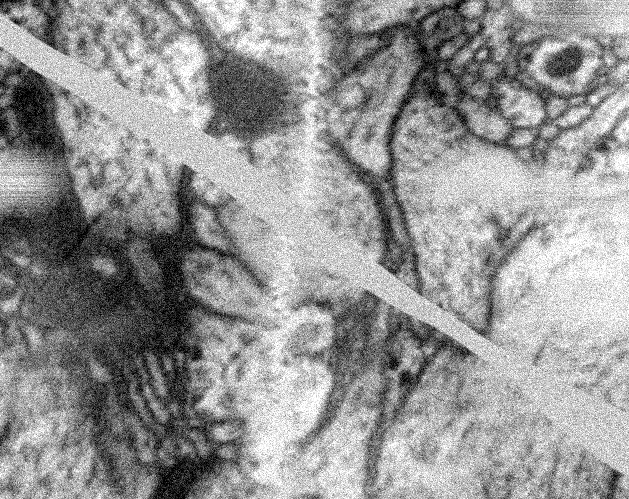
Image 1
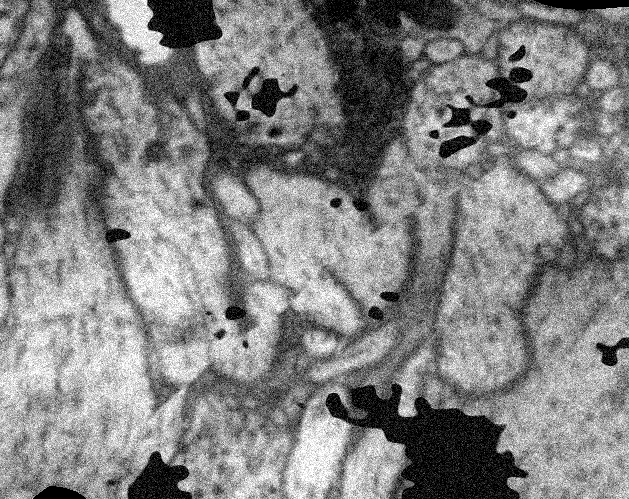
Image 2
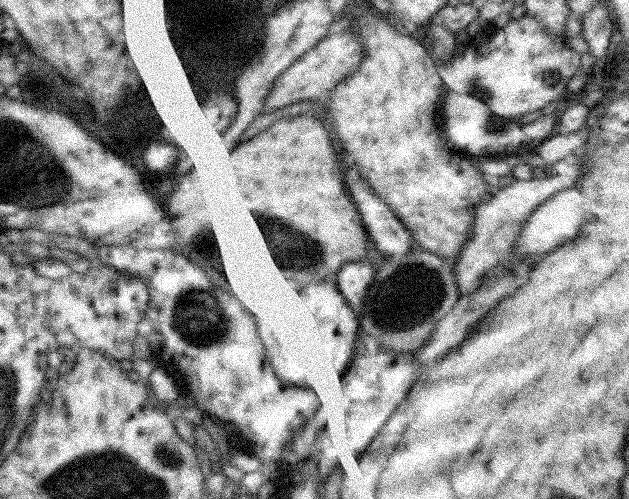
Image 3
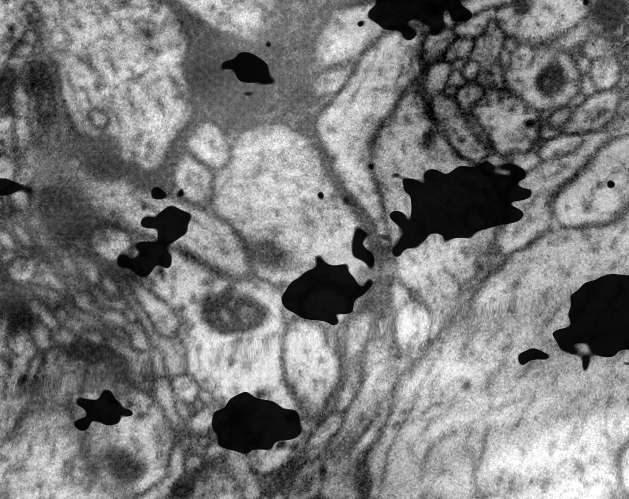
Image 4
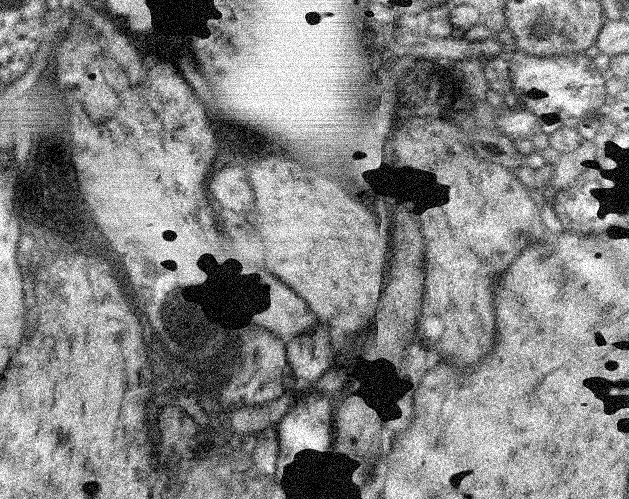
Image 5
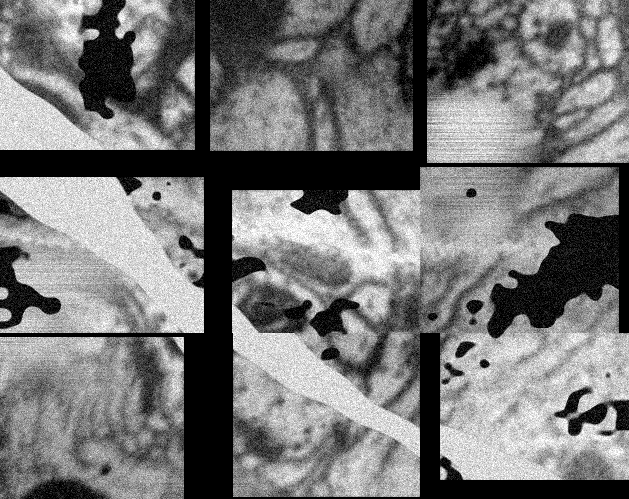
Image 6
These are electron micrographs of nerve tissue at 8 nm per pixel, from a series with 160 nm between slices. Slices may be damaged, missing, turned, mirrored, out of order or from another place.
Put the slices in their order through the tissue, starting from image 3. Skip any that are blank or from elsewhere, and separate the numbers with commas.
3, 6, 4, 1, 5, 2

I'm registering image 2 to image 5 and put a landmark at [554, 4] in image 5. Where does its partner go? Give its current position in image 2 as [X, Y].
[536, 32]

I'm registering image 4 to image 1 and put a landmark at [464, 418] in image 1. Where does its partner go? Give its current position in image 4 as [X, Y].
[472, 415]

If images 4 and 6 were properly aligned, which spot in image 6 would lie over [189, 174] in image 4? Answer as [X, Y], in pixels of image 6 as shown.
[186, 124]

